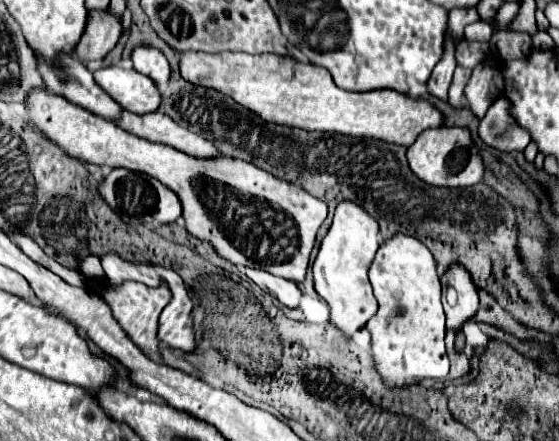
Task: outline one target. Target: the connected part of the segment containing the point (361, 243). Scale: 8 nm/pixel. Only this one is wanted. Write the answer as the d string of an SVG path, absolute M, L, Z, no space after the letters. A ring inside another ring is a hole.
M339 202L339 206L335 208L333 224L323 238L319 254L313 262L313 276L317 294L325 298L331 308L331 322L347 336L363 328L377 312L377 302L367 270L381 242L383 236L379 234L379 224L375 222L375 218L371 218L371 214L367 214L367 210L363 210L363 206L359 206L359 202Z

